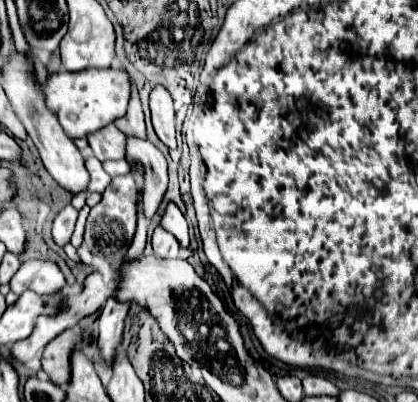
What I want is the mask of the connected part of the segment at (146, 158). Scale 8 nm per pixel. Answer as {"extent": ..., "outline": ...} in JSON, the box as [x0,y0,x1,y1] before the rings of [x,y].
{"extent":[126,138,168,218],"outline":[[[128,138],[126,142],[126,158],[128,162],[142,162],[146,168],[144,176],[144,214],[152,218],[156,208],[162,202],[162,196],[168,186],[168,168],[166,168],[166,158],[164,154],[148,140],[142,138]]]}

